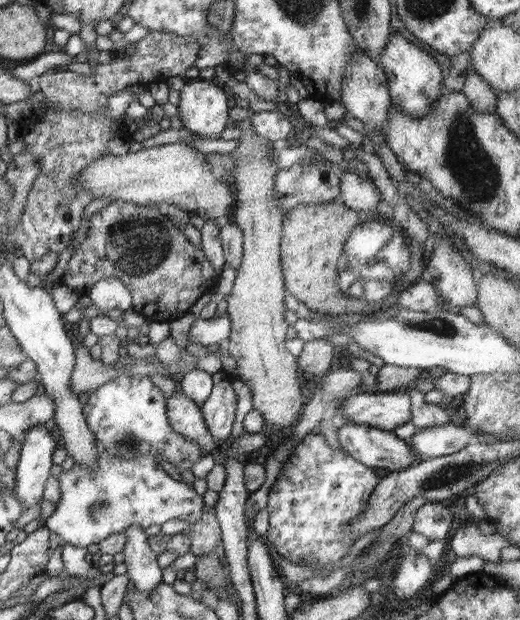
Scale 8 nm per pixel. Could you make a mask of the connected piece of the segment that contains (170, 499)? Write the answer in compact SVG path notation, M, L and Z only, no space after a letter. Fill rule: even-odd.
M100 448L98 455L98 468L83 470L82 466L75 464L71 470L58 474L60 482L60 499L54 512L43 523L50 532L58 534L63 543L73 544L87 548L92 544L99 544L108 536L116 532L124 532L129 525L138 524L144 529L153 524L166 523L171 519L183 519L189 522L197 522L208 509L203 496L195 494L186 483L173 480L169 474L159 465L156 459L150 456L138 456L129 460L111 456Z

